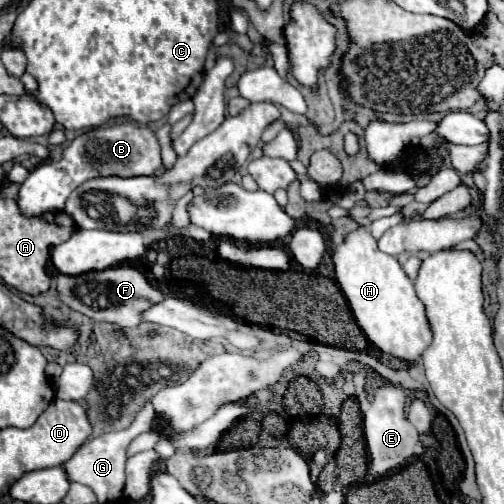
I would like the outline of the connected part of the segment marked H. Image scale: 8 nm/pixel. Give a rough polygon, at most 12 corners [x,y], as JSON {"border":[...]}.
{"border":[[366,227],[332,255],[356,323],[416,363],[432,329],[398,259]]}

